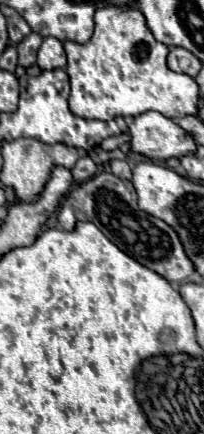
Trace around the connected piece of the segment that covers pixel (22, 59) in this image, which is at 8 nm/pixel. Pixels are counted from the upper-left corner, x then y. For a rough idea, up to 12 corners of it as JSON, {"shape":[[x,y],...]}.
{"shape":[[31,33],[17,45],[19,63],[29,67],[37,59],[41,35]]}

